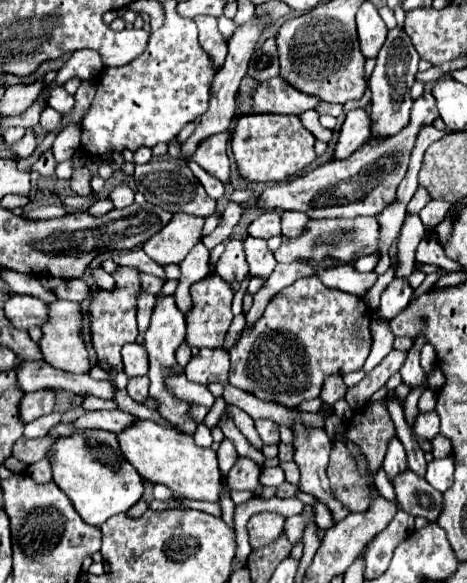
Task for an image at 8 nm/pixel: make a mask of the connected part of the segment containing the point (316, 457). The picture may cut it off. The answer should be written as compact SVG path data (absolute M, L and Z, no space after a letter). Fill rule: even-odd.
M294 419L292 431L294 431L294 441L292 441L292 447L294 447L294 461L296 461L298 469L300 469L300 491L310 493L310 495L316 497L320 503L324 503L324 505L330 509L332 521L334 521L334 523L342 521L344 517L348 517L350 509L348 509L346 505L342 505L342 503L332 495L330 481L328 481L328 477L326 477L328 455L330 455L330 449L332 449L330 437L326 435L324 427L306 427L300 419Z

